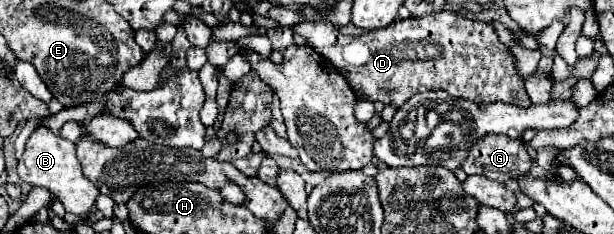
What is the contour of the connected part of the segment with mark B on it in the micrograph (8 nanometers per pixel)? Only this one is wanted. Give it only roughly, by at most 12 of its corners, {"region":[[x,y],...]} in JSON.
{"region":[[38,127],[18,177],[48,189],[66,213],[86,215],[98,197],[74,143]]}

